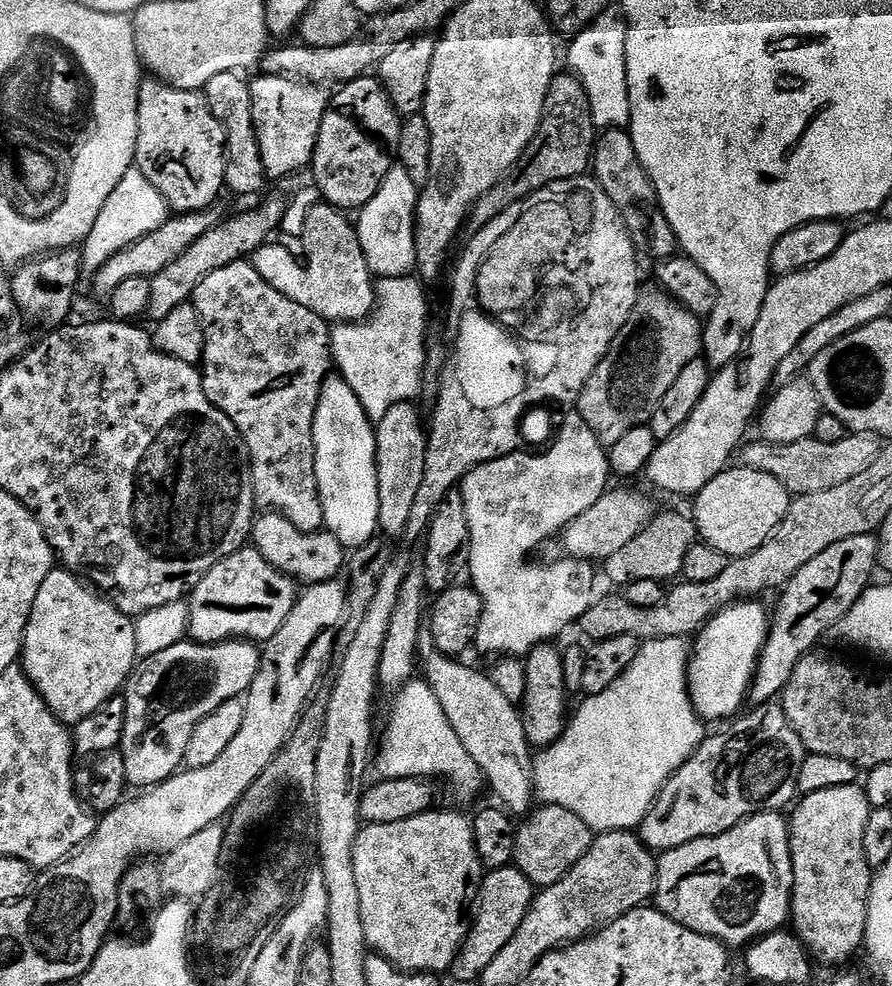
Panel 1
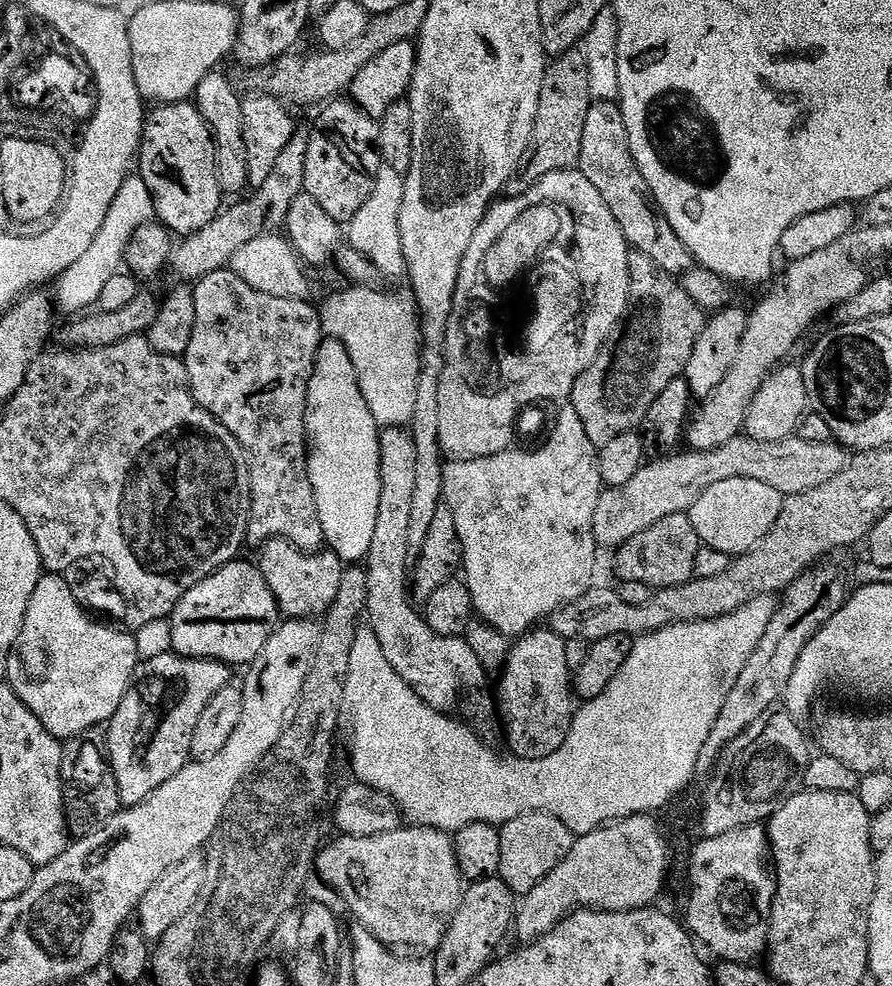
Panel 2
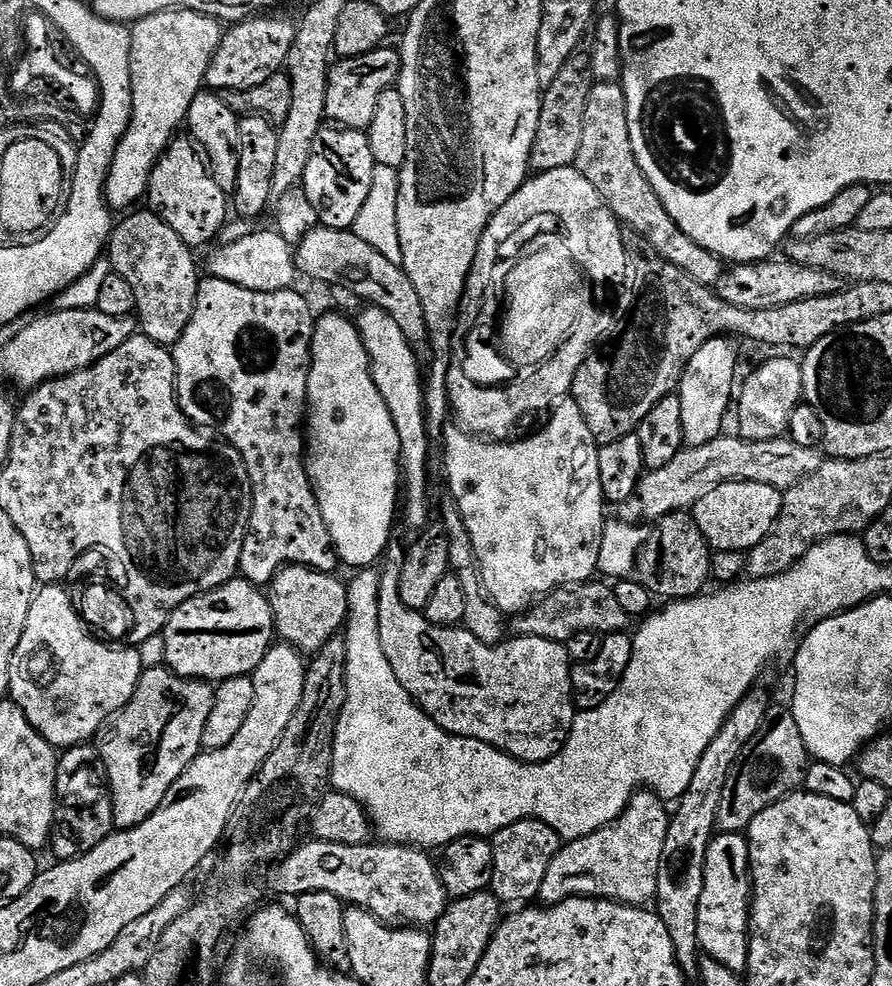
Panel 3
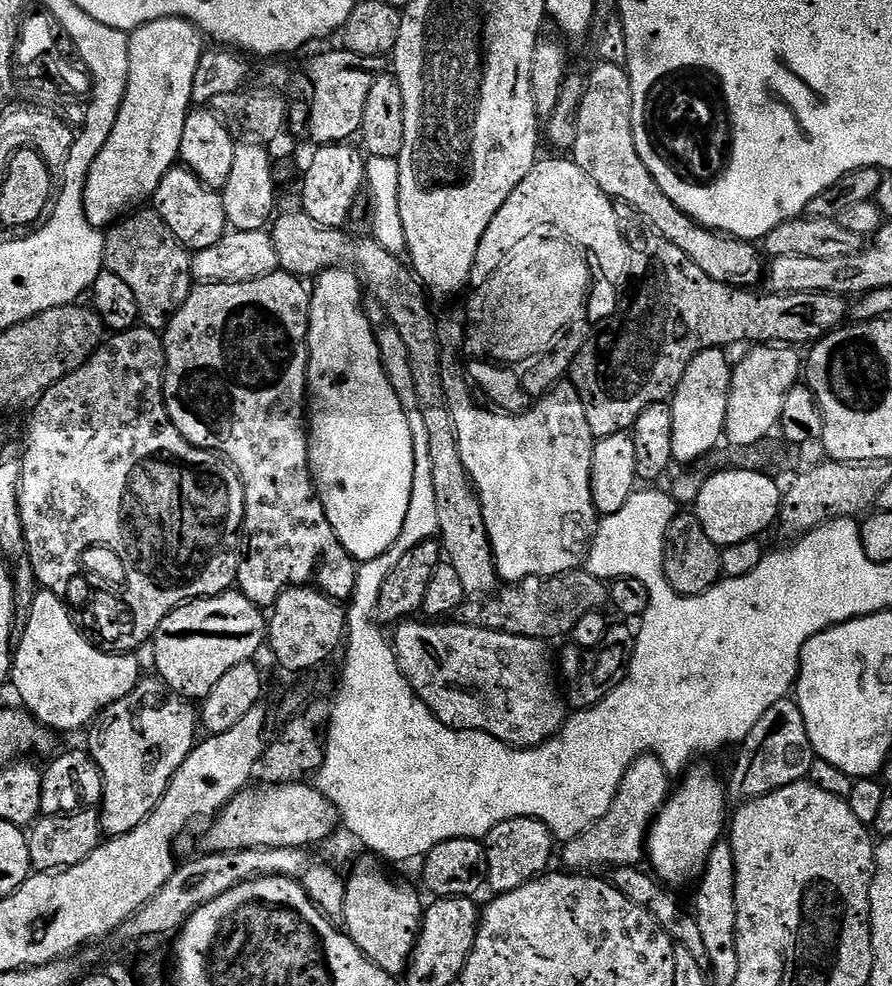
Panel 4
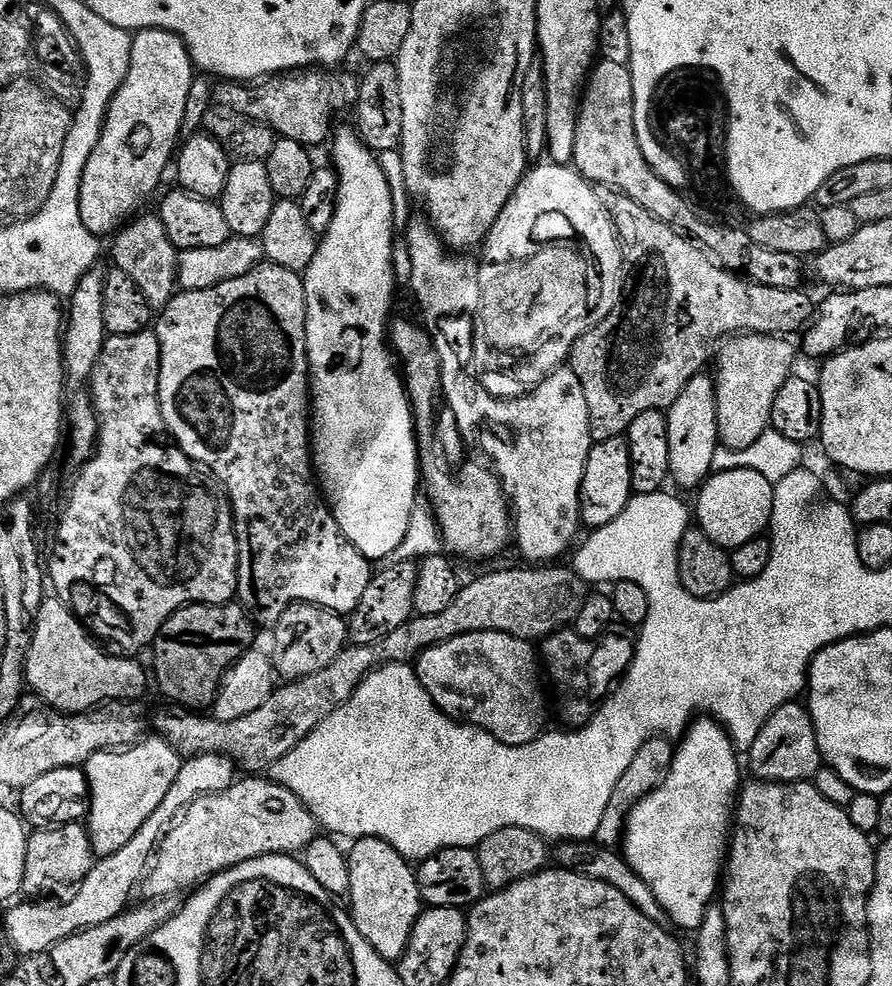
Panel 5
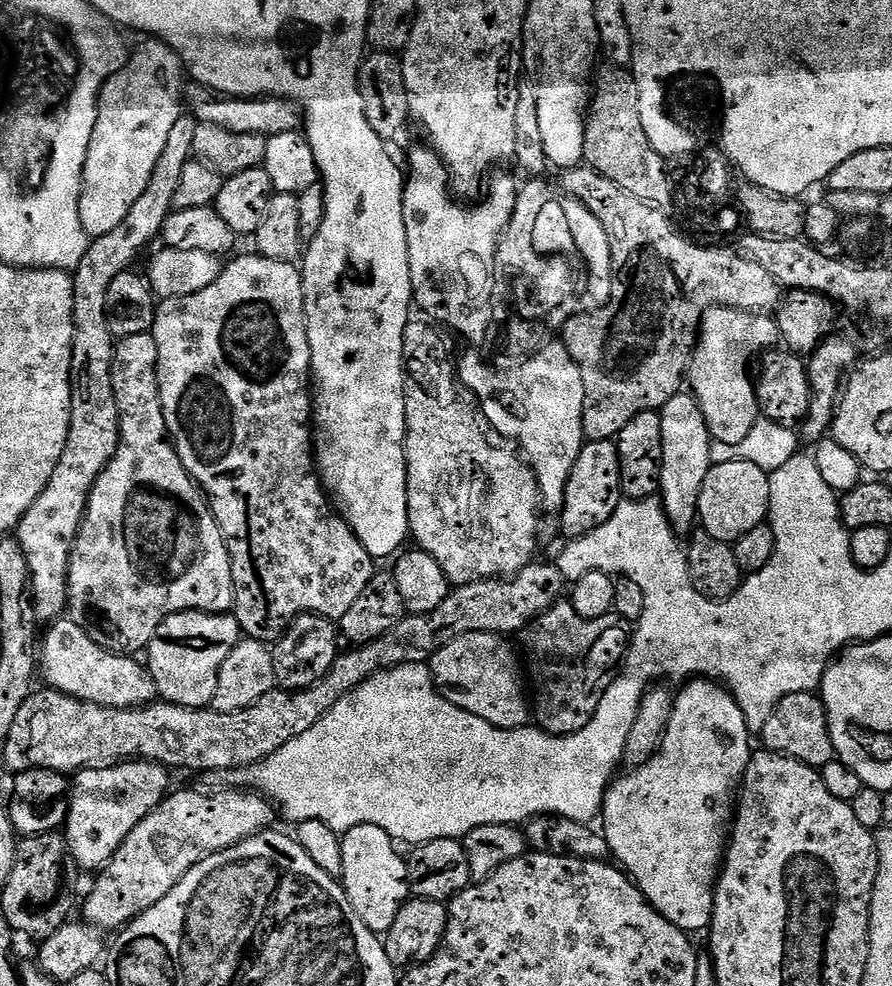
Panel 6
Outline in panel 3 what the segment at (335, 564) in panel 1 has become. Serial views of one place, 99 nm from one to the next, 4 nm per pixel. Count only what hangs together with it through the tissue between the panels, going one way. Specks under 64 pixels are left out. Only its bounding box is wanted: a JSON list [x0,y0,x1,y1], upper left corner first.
[266,564,348,654]

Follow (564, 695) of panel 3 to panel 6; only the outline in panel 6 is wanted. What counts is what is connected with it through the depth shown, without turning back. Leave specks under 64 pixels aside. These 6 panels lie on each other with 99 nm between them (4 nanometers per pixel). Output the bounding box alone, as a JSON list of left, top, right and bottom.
[432,632,530,728]

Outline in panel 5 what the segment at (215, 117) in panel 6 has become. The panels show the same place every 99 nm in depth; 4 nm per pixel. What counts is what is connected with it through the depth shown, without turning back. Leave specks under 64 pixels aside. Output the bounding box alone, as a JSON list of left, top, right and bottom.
[214,70,360,150]

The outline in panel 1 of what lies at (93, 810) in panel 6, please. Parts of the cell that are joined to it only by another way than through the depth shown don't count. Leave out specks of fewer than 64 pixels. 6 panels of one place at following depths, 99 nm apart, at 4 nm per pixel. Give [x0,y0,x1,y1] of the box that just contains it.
[119,640,261,790]

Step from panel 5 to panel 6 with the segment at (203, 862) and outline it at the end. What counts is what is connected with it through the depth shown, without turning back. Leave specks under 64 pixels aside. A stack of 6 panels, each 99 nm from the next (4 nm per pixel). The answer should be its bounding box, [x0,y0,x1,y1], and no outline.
[83,786,278,930]

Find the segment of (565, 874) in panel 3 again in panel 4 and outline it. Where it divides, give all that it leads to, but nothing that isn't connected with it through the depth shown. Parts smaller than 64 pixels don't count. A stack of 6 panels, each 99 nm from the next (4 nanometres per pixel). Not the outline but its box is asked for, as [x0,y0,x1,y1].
[563,754,670,874]

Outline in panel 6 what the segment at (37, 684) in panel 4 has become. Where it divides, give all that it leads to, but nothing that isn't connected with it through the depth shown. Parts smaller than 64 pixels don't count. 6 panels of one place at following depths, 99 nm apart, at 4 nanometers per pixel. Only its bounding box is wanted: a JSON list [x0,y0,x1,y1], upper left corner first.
[42,618,157,708]

